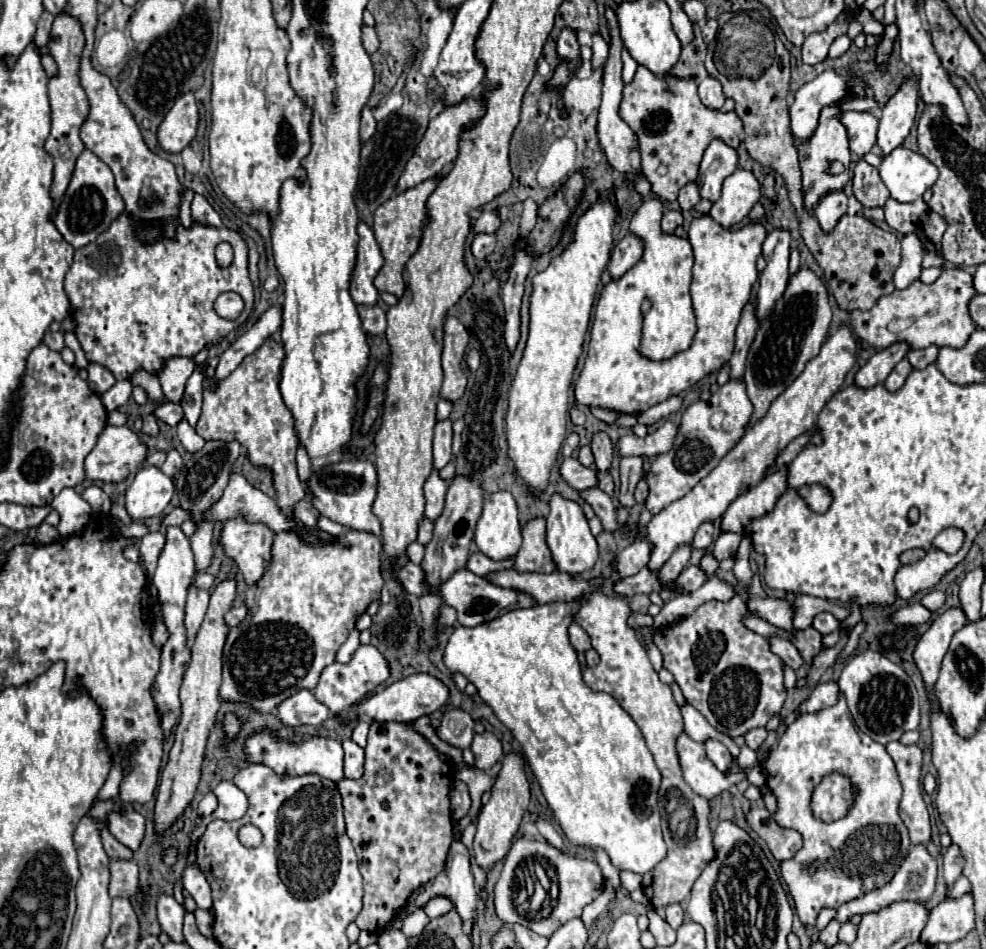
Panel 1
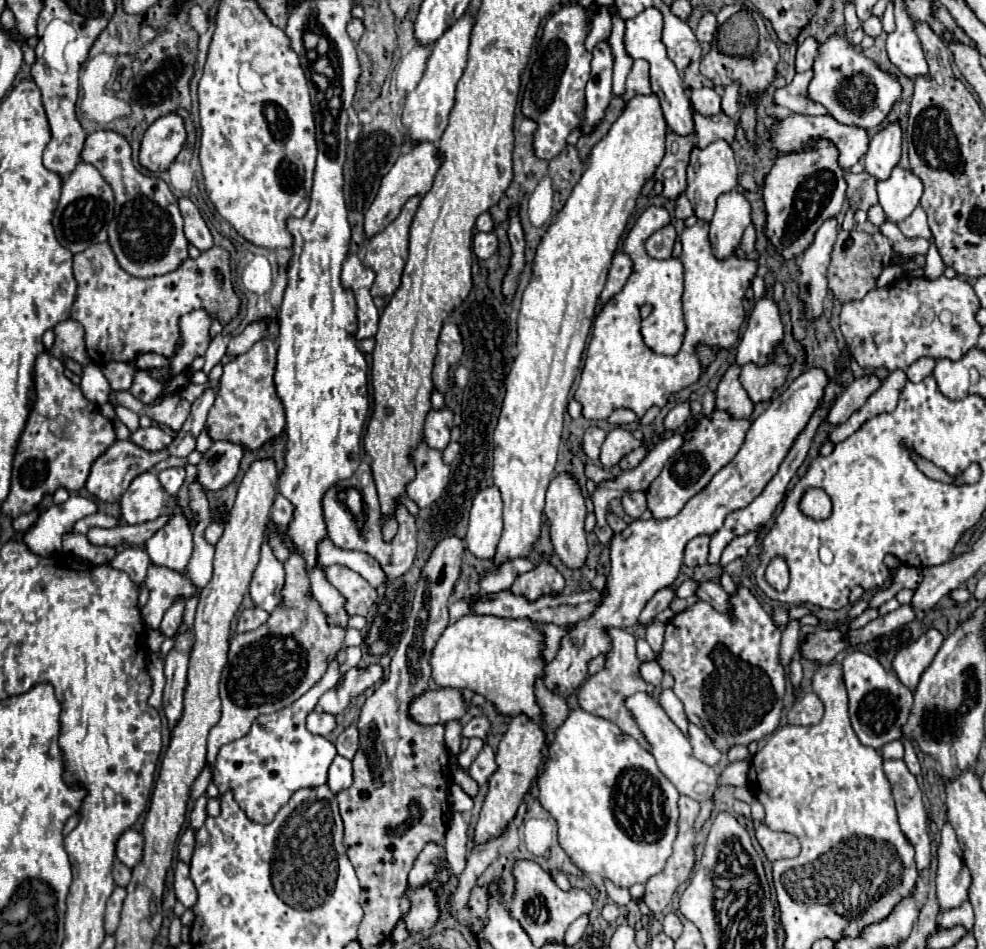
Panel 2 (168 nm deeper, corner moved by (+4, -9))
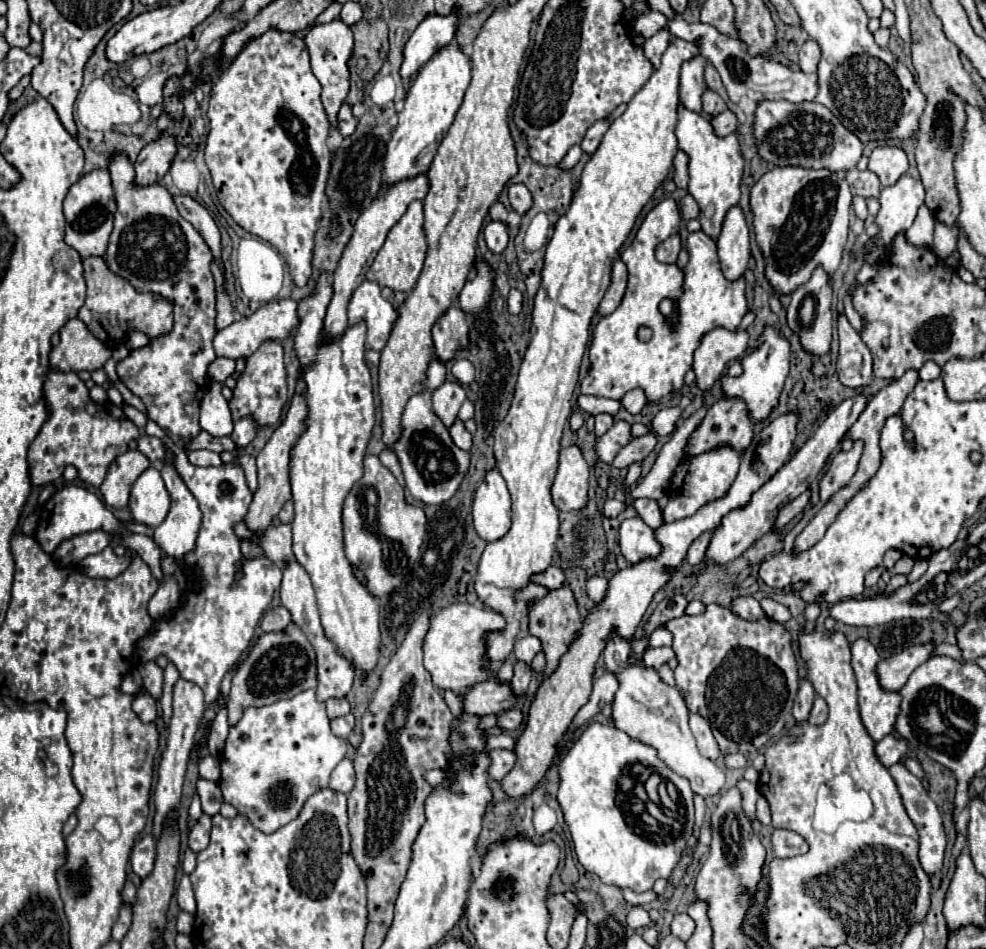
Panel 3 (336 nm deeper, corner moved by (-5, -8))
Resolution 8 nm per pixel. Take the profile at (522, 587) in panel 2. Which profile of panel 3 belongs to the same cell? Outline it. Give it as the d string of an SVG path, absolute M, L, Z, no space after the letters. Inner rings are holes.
M569 585L561 589L551 589L545 597L529 601L529 635L535 635L543 643L543 651L547 657L545 675L551 675L559 663L559 657L567 651L575 633L581 629L581 615L577 611L577 603Z

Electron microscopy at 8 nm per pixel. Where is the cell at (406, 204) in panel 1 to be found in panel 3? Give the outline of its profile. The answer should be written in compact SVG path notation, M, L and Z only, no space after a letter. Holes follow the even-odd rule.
M413 201L407 207L407 213L389 231L385 245L381 247L373 265L367 271L367 279L377 281L381 287L389 287L393 291L409 293L419 279L425 251L427 251L427 243L425 243L425 233L423 233L423 203Z

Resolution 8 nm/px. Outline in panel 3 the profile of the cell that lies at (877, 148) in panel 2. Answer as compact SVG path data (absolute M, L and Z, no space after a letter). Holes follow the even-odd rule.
M877 147L869 157L869 171L877 173L881 185L893 185L907 171L907 153L901 147Z

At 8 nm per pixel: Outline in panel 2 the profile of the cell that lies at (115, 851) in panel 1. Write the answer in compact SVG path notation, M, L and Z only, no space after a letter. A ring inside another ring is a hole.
M114 862L114 868L112 868L112 874L114 874L114 882L116 882L116 886L128 886L128 882L130 882L130 870L122 864L122 862Z

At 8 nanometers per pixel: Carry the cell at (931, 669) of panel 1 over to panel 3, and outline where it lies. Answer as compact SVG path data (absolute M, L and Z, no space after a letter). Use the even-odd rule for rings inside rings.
M931 641L929 645L913 645L909 649L903 649L901 653L891 655L889 659L883 659L877 667L881 687L887 691L899 691L917 669L917 665L923 665L931 657L933 649L935 643Z

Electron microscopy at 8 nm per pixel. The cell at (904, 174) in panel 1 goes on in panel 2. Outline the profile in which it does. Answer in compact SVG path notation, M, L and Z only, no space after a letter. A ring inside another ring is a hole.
M896 166L888 180L878 182L878 204L888 222L902 222L912 214L922 196L922 182L908 170Z

